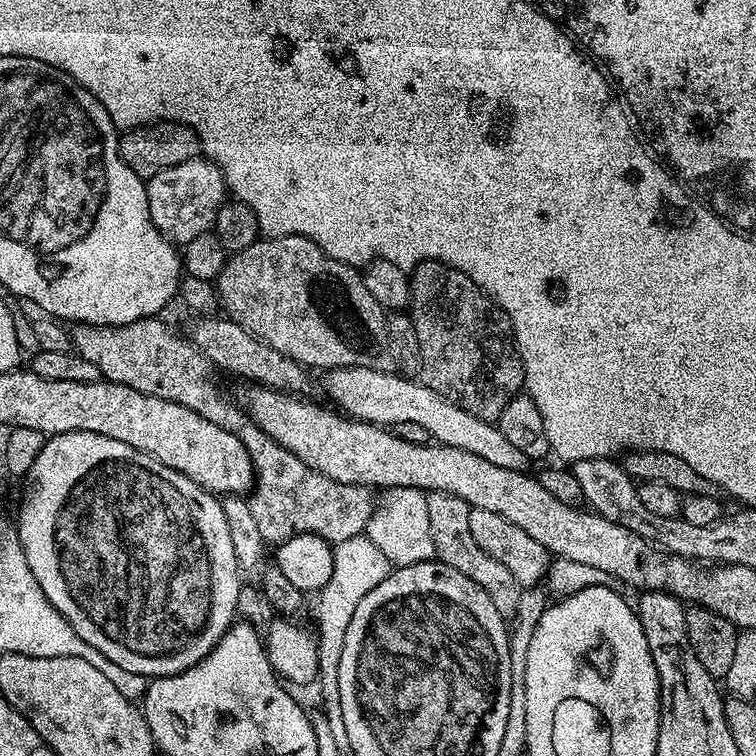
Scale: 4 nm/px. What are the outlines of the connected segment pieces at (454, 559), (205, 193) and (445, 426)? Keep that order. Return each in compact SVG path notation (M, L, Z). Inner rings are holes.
M444 491L428 492L426 498L435 557L445 564L454 566L472 581L477 582L478 586L482 586L501 616L513 617L521 593L518 582L510 574L510 570L502 565L502 562L485 554L474 542L473 534L470 532L469 514L471 508L469 505L457 495L446 494Z
M207 158L187 160L147 177L149 218L165 239L176 246L185 246L216 223L219 210L226 203L224 176Z
M370 367L334 368L325 375L326 390L338 404L336 406L352 419L387 428L393 428L400 422L413 422L425 428L437 443L478 454L493 466L502 466L502 470L528 472L531 469L534 460L522 454L521 450L508 441L497 425L474 418L468 411L442 398L421 381L397 375Z

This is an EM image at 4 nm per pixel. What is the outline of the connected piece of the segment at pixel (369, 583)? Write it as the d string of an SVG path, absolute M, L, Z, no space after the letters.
M361 534L346 542L335 545L332 549L332 573L330 582L320 589L316 604L315 635L318 637L319 676L332 684L332 672L338 672L338 662L342 662L342 646L346 642L346 626L350 626L350 618L354 618L354 610L358 610L358 602L388 577L390 563L386 554L370 540L368 535Z

